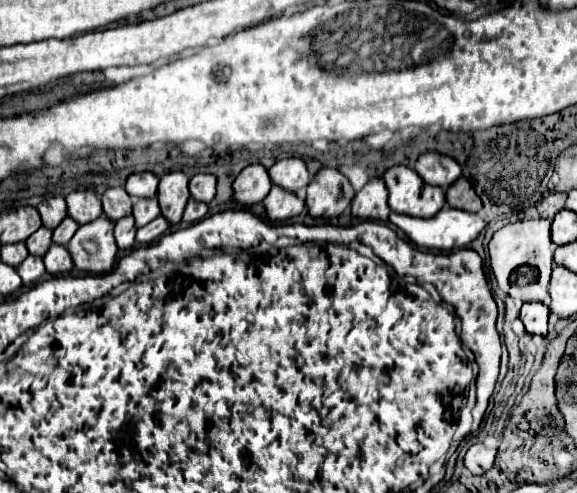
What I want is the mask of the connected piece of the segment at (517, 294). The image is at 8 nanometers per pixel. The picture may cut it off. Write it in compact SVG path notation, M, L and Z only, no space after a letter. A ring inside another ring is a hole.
M521 220L515 224L507 224L501 230L497 230L489 242L489 254L491 254L491 268L499 282L499 288L509 294L511 298L519 298L521 302L543 302L549 304L549 278L551 278L551 266L553 266L553 250L555 244L551 242L551 222L549 220ZM527 252L527 256L523 254ZM517 266L533 266L539 270L537 286L515 286L509 282L511 274ZM545 284L545 286L541 286ZM543 288L543 290L539 290Z

